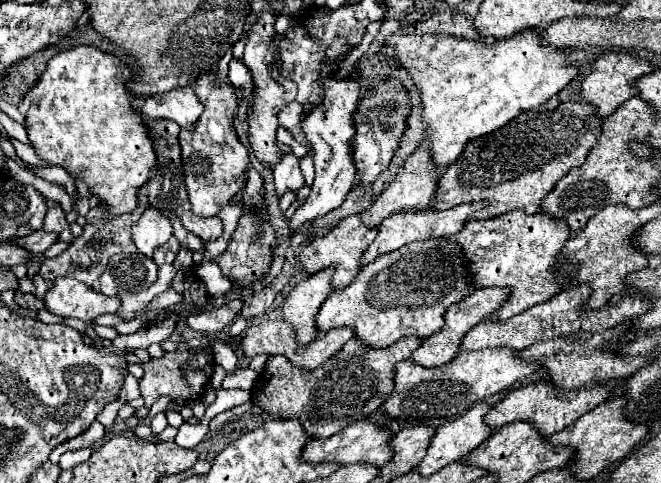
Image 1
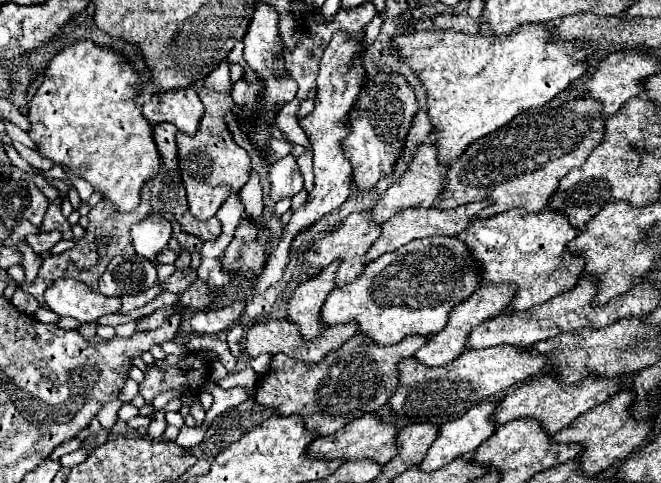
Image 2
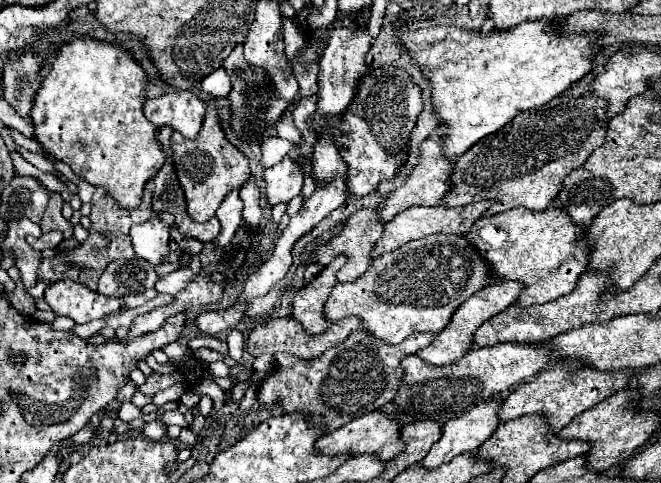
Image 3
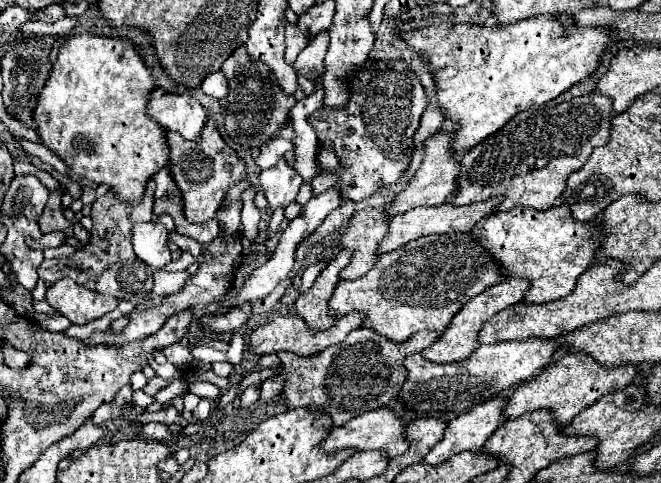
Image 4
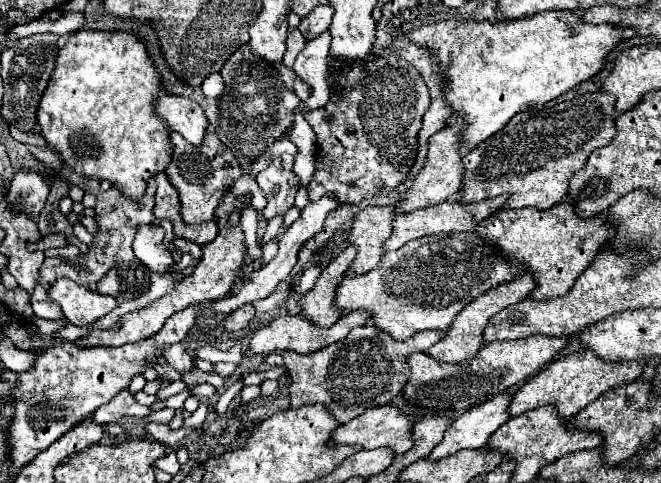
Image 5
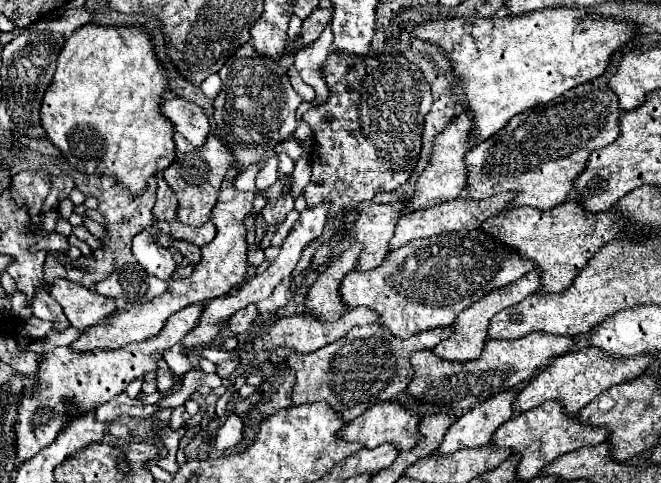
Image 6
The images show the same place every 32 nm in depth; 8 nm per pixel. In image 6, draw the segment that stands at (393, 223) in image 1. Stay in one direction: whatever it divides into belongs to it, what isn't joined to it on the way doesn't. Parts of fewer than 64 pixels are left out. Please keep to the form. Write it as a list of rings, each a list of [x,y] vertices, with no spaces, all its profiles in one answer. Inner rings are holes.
[[[502,192],[502,194],[496,194],[492,198],[486,198],[486,200],[468,200],[468,198],[456,198],[456,200],[450,200],[450,202],[444,202],[444,204],[438,204],[434,208],[428,208],[428,210],[414,210],[410,212],[408,216],[402,216],[396,224],[396,234],[390,242],[390,248],[396,250],[400,246],[404,246],[406,242],[410,240],[416,240],[416,238],[426,238],[426,236],[432,236],[432,234],[440,234],[440,232],[452,232],[452,230],[476,230],[480,228],[480,224],[484,220],[488,220],[490,216],[496,216],[498,212],[504,212],[512,200],[514,200],[516,194],[512,192]]]

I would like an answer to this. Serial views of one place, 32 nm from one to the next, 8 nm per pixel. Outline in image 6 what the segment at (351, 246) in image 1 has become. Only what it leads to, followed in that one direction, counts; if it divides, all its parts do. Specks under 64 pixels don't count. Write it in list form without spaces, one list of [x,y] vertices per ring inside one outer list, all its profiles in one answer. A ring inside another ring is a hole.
[[[408,200],[394,204],[370,204],[360,210],[356,220],[356,240],[364,244],[364,250],[358,258],[356,270],[366,272],[384,262],[388,256],[388,244],[394,236],[396,222],[400,216],[408,214]]]

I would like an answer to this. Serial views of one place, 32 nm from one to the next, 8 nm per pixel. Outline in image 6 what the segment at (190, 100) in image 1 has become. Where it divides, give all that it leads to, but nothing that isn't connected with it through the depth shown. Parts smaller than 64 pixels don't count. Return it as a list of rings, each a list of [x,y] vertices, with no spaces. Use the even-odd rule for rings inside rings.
[[[172,98],[162,102],[164,116],[174,124],[174,130],[190,140],[196,148],[204,146],[210,134],[210,124],[204,110],[184,98]]]

